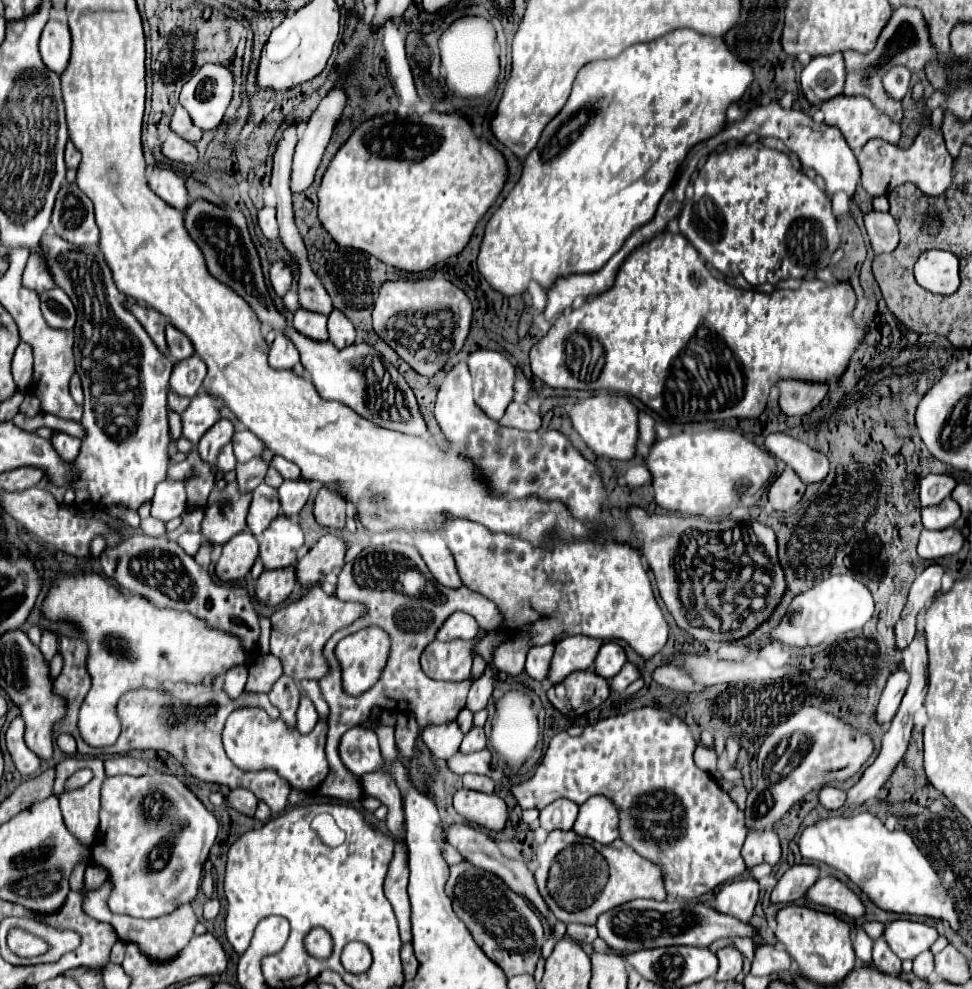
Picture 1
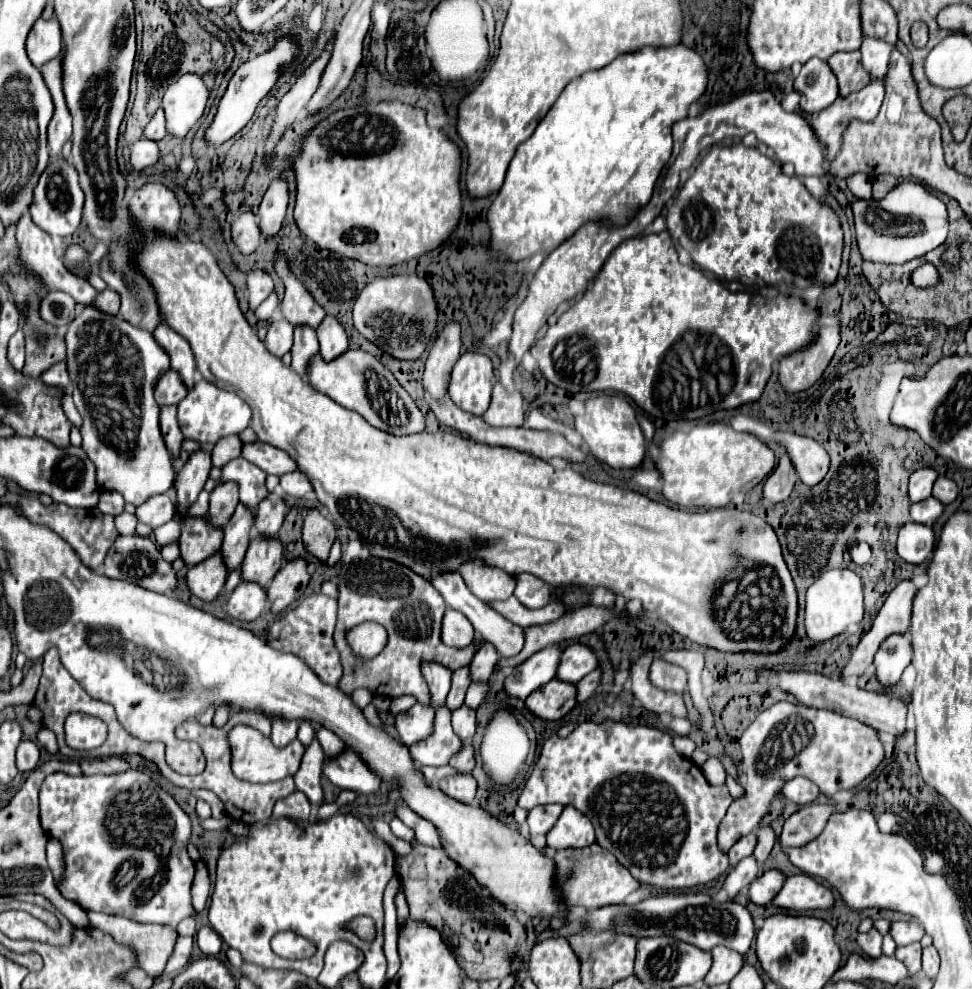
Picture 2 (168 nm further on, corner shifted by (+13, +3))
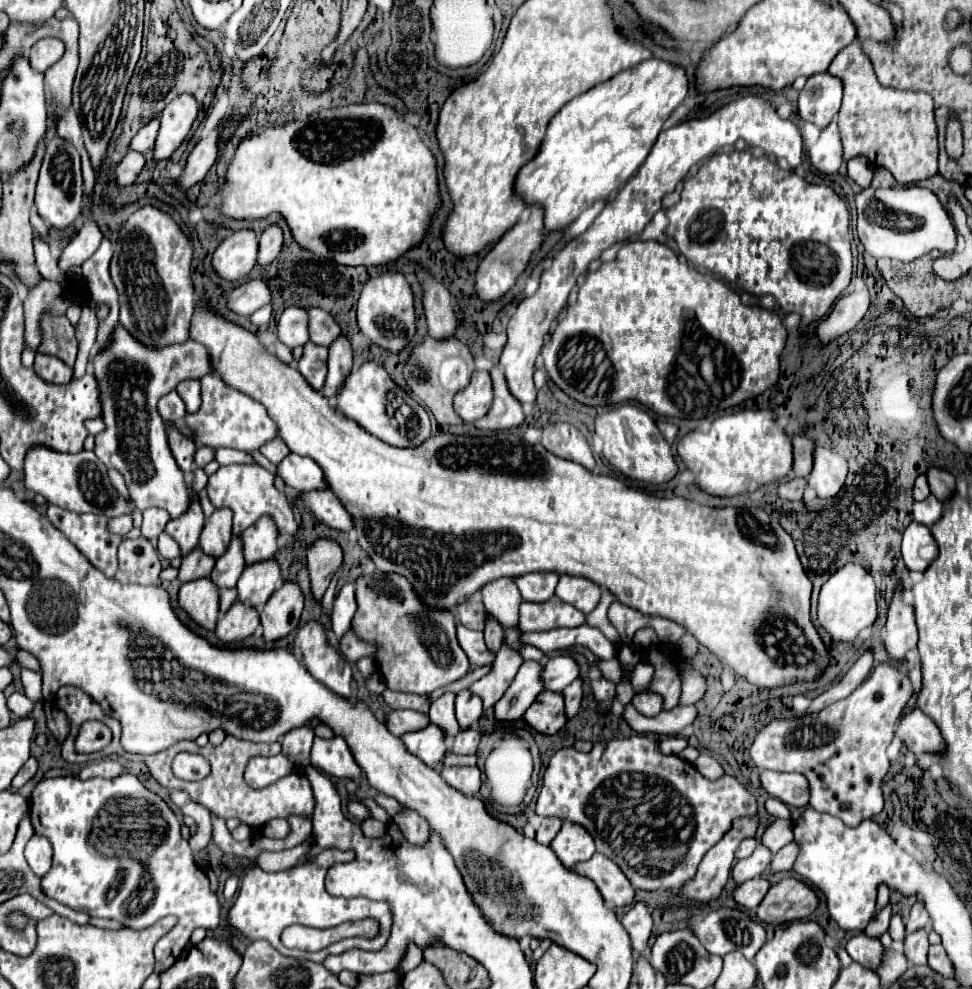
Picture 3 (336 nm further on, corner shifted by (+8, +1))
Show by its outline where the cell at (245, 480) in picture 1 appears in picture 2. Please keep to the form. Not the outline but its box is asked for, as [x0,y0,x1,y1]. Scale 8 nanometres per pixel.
[208,484,240,526]

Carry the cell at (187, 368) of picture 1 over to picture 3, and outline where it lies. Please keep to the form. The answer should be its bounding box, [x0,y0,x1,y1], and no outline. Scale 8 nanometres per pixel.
[157,390,187,422]

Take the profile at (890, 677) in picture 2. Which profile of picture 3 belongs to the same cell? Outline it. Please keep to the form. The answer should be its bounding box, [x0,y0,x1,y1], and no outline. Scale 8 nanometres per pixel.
[885,584,917,660]

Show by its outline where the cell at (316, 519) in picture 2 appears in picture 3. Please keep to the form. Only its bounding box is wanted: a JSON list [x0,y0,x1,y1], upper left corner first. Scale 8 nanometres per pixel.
[307,540,341,600]

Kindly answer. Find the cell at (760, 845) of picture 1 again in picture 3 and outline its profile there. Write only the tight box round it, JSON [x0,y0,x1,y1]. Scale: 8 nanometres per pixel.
[735,838,757,860]

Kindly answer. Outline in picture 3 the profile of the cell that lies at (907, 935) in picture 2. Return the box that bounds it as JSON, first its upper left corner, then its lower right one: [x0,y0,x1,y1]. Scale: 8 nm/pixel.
[905,900,929,932]

